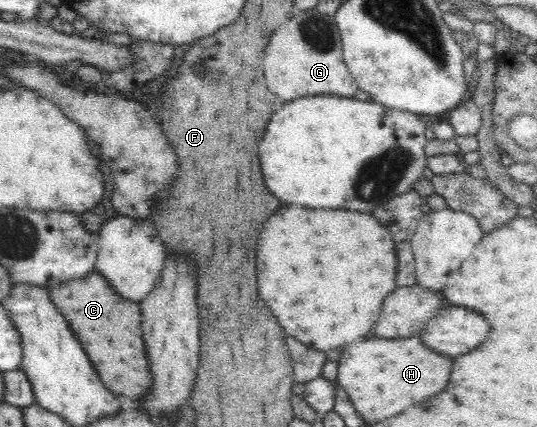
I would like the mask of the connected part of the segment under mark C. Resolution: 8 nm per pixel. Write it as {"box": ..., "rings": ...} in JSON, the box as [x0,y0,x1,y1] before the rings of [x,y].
{"box":[50,271,153,403],"rings":[[[97,271],[61,282],[50,289],[53,306],[69,321],[73,333],[77,333],[75,337],[89,355],[103,385],[127,403],[141,399],[149,391],[153,376],[149,374],[149,363],[143,351],[145,347],[141,345],[140,305],[117,297],[107,279]]]}

